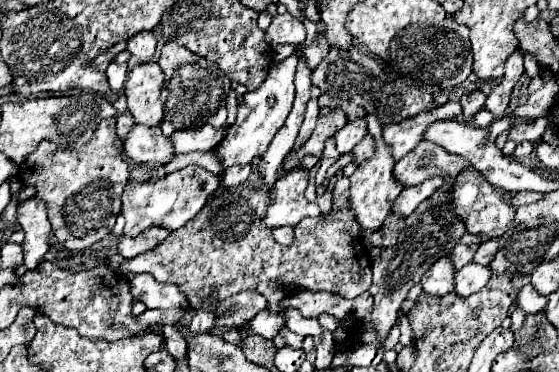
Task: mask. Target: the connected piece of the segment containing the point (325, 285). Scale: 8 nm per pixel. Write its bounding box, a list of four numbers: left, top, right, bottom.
[116,53,372,313]

